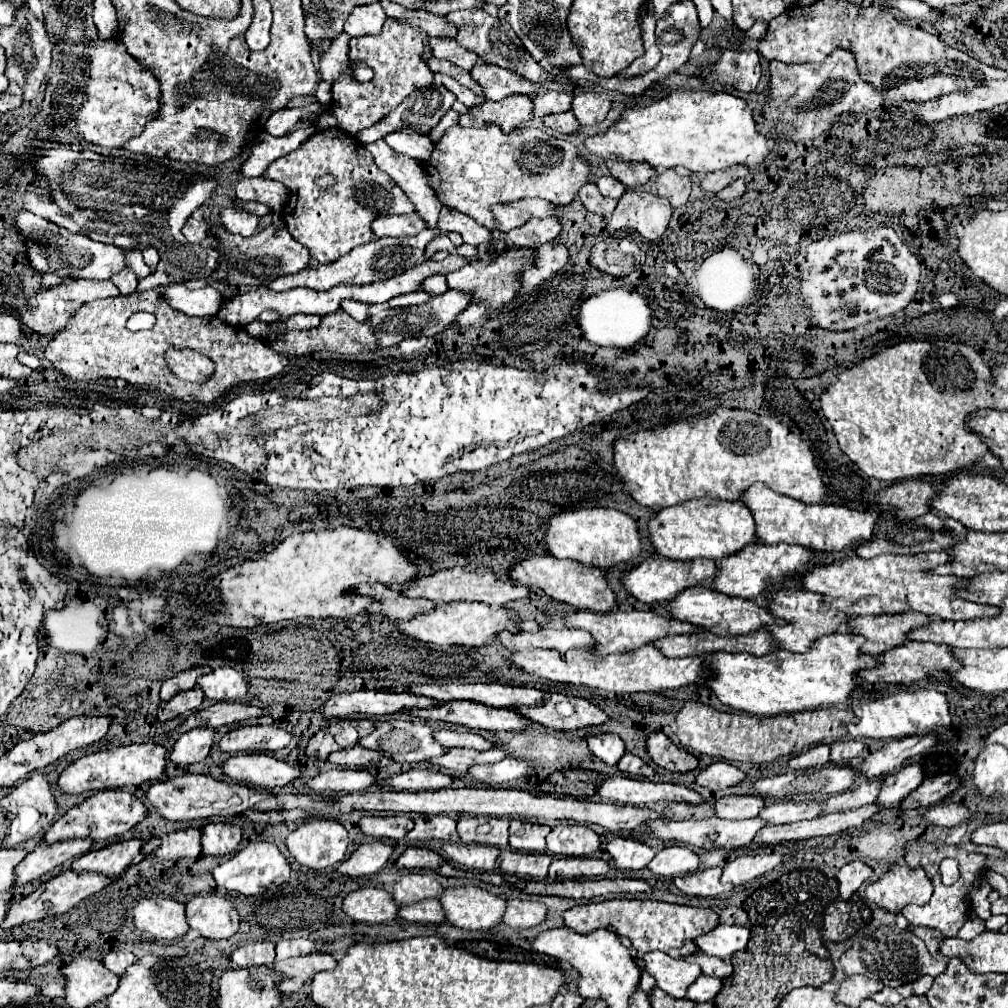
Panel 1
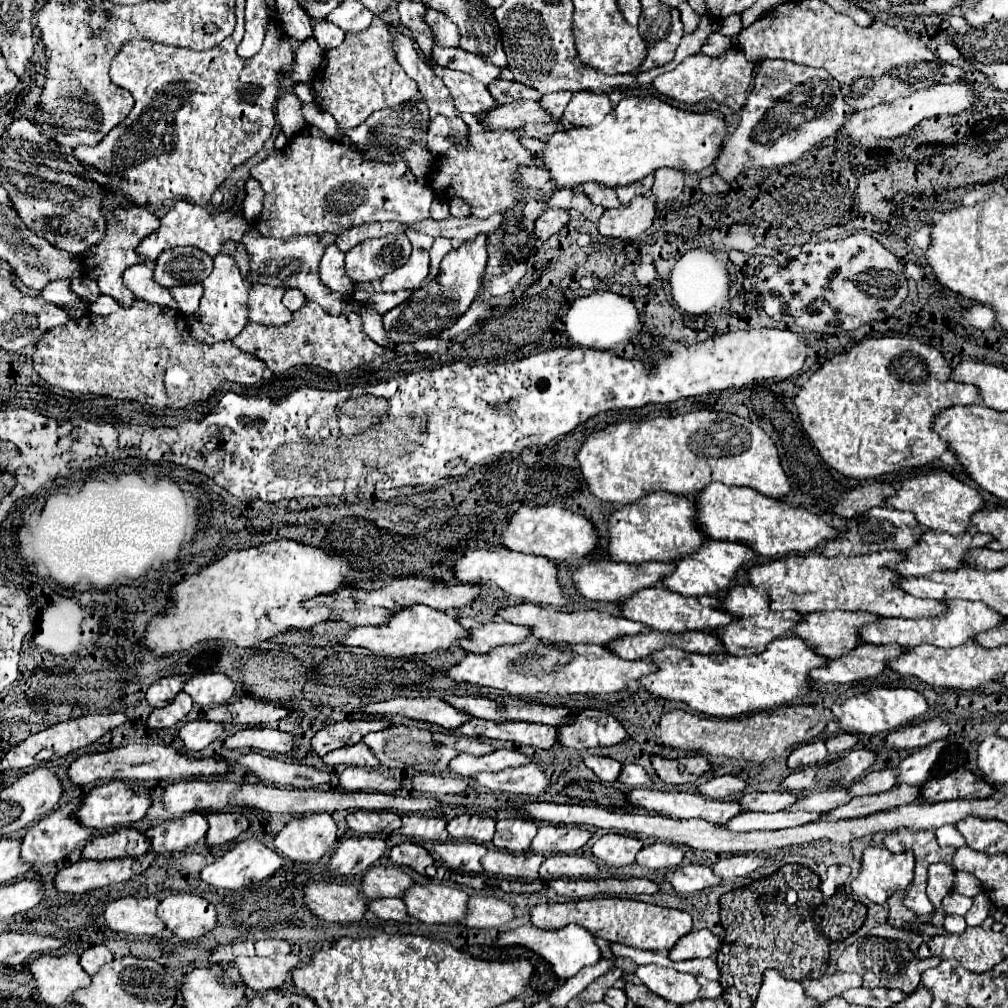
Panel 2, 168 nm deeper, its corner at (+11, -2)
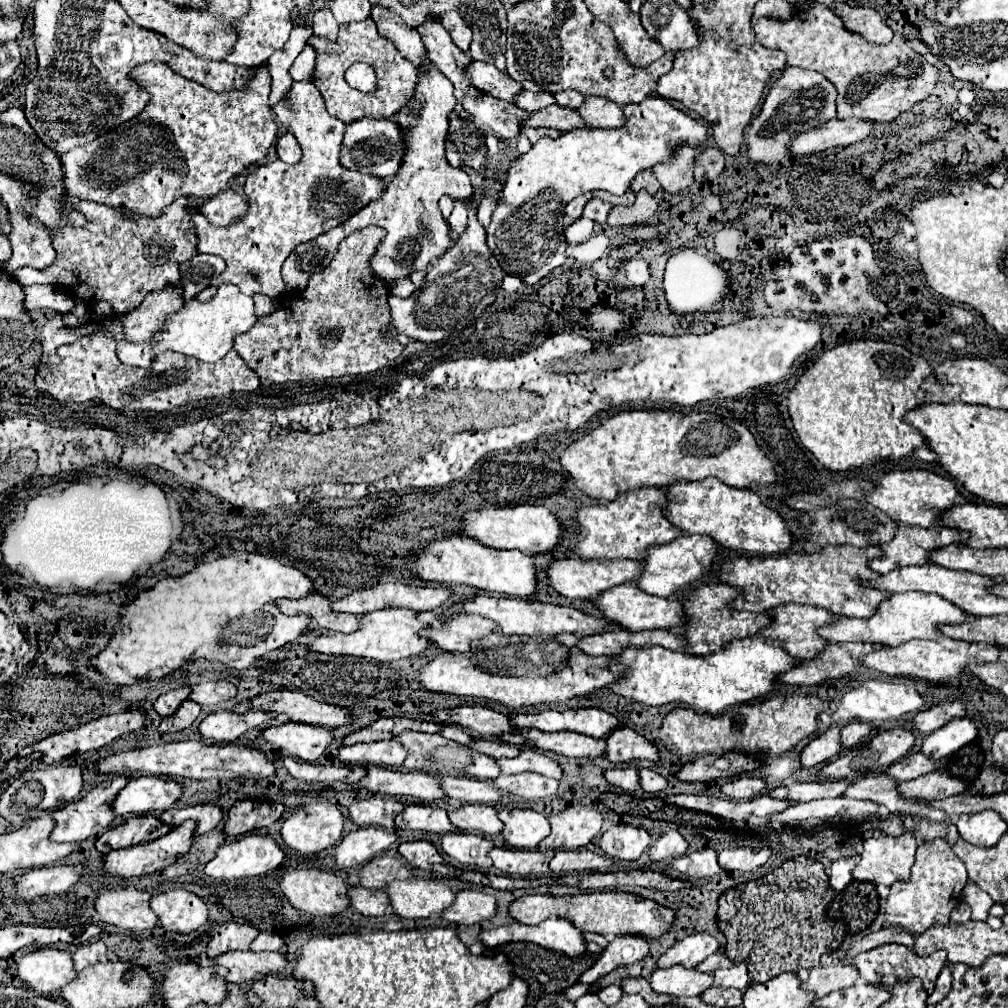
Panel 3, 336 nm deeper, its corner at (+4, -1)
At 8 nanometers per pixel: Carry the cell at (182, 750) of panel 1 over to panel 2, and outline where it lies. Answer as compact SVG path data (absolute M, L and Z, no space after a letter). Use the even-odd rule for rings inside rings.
M196 719L196 721L186 723L180 729L180 739L184 741L184 747L188 751L202 751L212 741L216 741L222 735L222 731L224 731L224 725L222 723Z

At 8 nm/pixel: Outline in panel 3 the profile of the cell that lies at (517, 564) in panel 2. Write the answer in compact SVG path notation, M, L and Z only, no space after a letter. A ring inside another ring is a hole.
M451 536L445 540L433 542L425 552L419 554L413 572L421 580L441 582L441 584L469 584L483 592L497 592L507 596L533 596L537 592L537 570L533 556L519 550L495 550L469 540L467 536Z

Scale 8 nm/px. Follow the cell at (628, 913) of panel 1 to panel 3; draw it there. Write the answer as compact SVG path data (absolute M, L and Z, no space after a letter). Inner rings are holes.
M593 892L579 896L523 896L515 900L509 914L523 924L541 924L549 916L561 916L575 924L581 932L613 934L613 936L647 936L659 938L675 924L675 912L653 900L625 892Z

